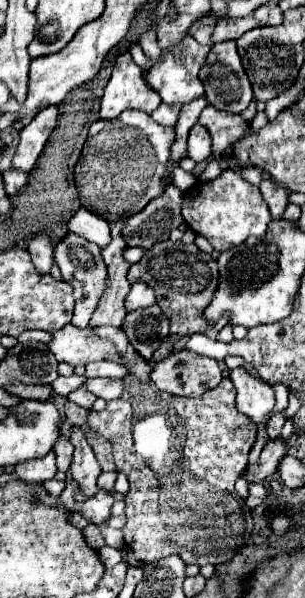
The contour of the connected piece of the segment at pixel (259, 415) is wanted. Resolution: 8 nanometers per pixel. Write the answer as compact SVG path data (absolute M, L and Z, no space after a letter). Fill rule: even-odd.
M235 367L229 373L229 379L237 389L237 409L255 423L259 423L275 407L273 387L247 373L245 367Z

